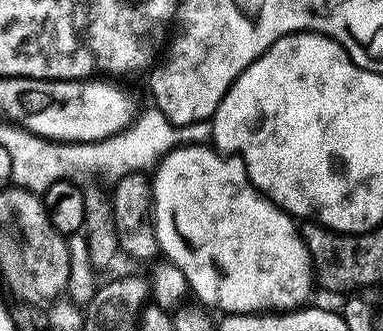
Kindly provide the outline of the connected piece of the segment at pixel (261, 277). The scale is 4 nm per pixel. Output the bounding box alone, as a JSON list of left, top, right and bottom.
[151,143,315,315]

